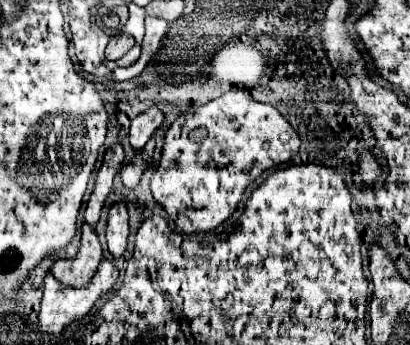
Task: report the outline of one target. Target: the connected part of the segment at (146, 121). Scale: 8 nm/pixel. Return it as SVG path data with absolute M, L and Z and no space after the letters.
M150 108L148 112L136 116L130 126L130 144L134 150L140 150L156 132L156 128L164 122L164 114L158 108Z

